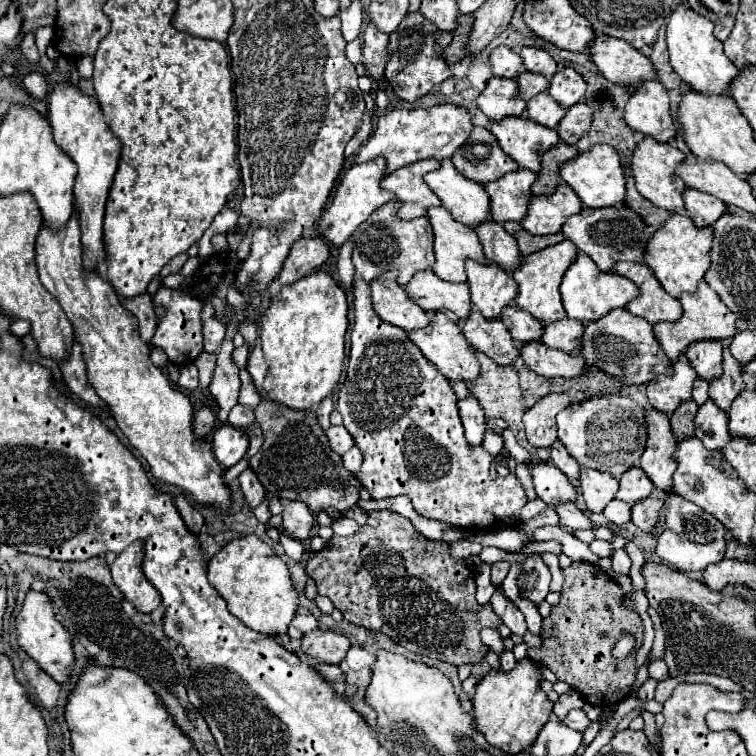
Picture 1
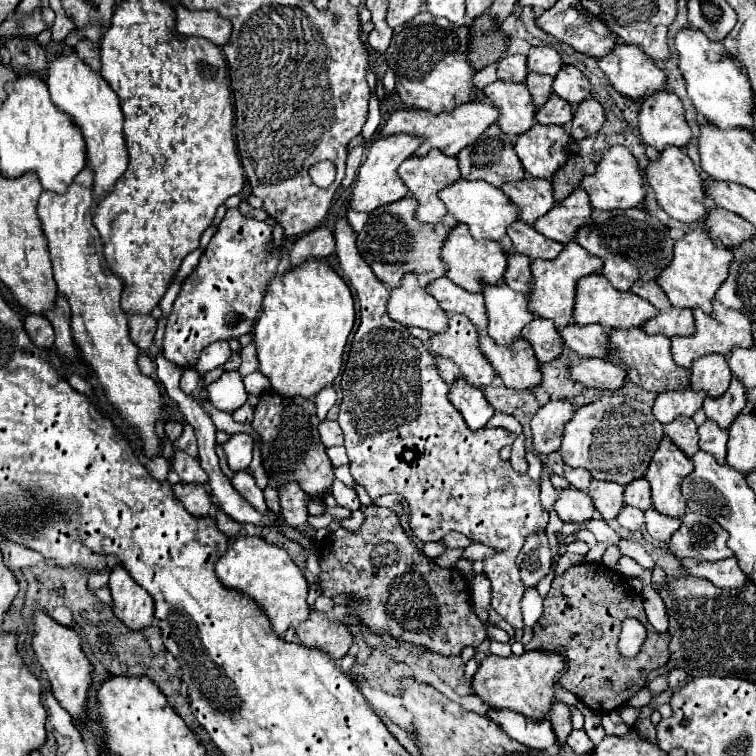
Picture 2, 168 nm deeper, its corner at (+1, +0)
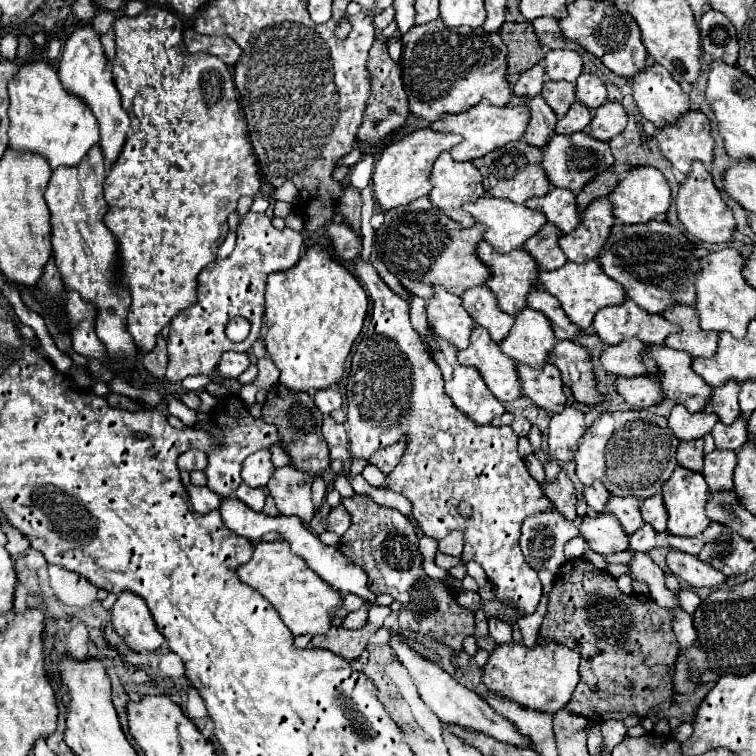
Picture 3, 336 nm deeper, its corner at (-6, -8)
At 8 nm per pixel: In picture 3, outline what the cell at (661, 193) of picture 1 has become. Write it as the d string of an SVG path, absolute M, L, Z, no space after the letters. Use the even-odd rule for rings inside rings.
M693 162L693 172L691 172L689 180L685 184L681 184L681 188L679 188L677 214L679 214L679 220L683 222L683 226L687 228L687 232L691 232L693 236L697 236L703 242L711 242L711 244L731 242L733 232L737 230L737 222L733 218L731 208L723 202L721 192L713 184L711 172L701 162Z

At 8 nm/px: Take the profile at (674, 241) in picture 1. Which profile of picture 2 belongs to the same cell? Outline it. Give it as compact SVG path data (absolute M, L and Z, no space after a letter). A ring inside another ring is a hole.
M692 230L684 234L684 238L674 242L674 256L672 262L660 272L656 282L666 292L670 302L678 308L702 308L704 312L712 312L712 298L718 290L718 286L728 276L728 264L732 256L730 250L724 246L716 246L708 232L704 230Z

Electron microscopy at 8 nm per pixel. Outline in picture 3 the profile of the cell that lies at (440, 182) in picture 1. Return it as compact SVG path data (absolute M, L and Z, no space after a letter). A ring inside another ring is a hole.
M483 196L481 200L475 200L475 202L467 202L463 204L465 212L469 212L477 222L485 224L487 226L487 232L485 232L485 240L501 254L507 254L511 250L519 250L523 248L523 244L535 236L541 228L543 228L543 222L547 222L547 218L537 212L537 210L531 210L527 206L519 206L511 200L499 200L499 198L493 198L493 196Z

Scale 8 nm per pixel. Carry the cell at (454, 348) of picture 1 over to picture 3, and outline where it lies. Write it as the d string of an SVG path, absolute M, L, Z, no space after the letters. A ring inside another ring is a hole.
M477 326L473 330L469 348L459 350L457 360L463 366L475 366L497 400L513 402L523 396L517 376L517 362L499 350L497 342L491 340L485 328Z

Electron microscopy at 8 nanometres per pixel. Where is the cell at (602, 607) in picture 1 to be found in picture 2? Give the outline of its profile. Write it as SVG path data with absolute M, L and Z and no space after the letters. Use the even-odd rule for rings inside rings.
M582 562L552 580L552 588L544 600L544 614L534 626L534 638L524 648L566 656L568 670L560 678L560 686L574 692L590 710L606 714L624 706L628 698L646 686L648 672L668 662L668 642L670 636L658 634L646 620L642 598L626 578L602 564ZM628 616L642 620L648 630L648 638L634 660L624 660L616 648L620 624Z

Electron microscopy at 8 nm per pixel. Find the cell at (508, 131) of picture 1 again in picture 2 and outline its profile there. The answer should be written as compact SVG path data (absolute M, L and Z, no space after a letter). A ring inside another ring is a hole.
M536 122L528 132L516 138L514 148L530 176L552 178L568 154L578 152L578 142L574 142L562 126L542 126Z

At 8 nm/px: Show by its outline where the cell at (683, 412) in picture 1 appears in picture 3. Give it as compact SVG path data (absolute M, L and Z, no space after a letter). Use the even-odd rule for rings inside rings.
M703 440L681 442L677 448L677 462L687 470L703 472Z

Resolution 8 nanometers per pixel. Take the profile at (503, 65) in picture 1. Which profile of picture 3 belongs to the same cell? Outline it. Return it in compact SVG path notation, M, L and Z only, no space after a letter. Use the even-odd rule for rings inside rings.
M537 64L531 70L521 74L517 84L513 86L513 92L517 96L537 96L543 90L543 82L545 82L545 72L543 72L543 66Z

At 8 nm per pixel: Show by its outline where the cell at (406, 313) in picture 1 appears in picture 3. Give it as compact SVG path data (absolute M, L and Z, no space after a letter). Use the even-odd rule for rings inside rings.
M437 286L435 296L427 302L427 318L437 336L449 340L461 350L469 346L469 336L475 328L475 322L463 308L461 296Z

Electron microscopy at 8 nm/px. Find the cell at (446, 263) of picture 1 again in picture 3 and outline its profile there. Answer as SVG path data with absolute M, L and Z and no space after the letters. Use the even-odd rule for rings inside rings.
M481 242L477 246L477 254L479 258L491 268L491 278L487 280L487 286L497 294L499 298L499 306L503 308L503 312L507 314L519 314L523 308L527 308L527 296L531 292L531 288L539 288L539 266L535 262L535 258L531 258L529 252L525 250L511 250L509 254L499 254L491 248L491 244Z

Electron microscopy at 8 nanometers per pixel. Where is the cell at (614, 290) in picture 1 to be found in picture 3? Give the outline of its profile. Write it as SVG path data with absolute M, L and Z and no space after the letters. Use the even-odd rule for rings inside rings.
M629 298L619 306L603 308L593 320L593 332L609 346L629 338L639 338L647 344L663 344L665 338L677 330L679 326L667 322L661 314L639 308Z

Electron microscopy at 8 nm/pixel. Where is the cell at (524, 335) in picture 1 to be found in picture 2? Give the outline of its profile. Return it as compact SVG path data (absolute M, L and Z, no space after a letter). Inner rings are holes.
M534 318L528 328L524 328L522 338L528 340L536 352L536 358L542 362L550 362L562 352L562 338L556 332L556 326L552 320L546 318Z

